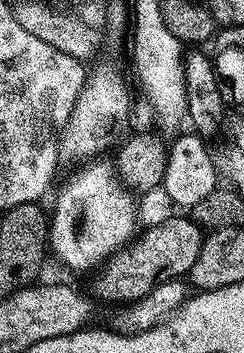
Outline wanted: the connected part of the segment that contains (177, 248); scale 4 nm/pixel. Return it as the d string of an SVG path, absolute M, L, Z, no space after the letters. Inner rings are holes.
M190 217L163 219L153 224L144 235L142 232L133 239L102 268L95 283L96 293L107 303L130 305L136 299L153 293L153 289L165 281L190 276L193 261L197 261L197 255L201 253L204 234L204 228Z

